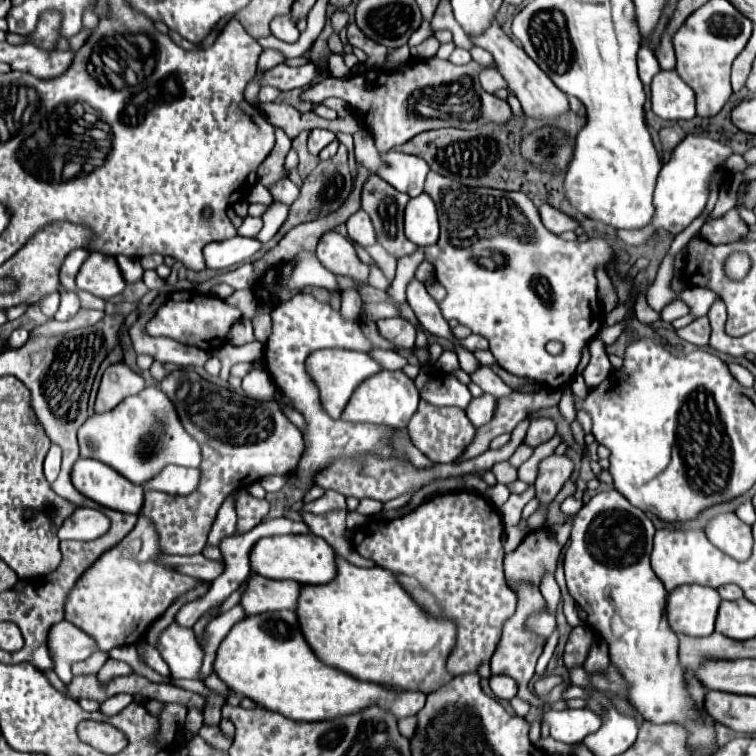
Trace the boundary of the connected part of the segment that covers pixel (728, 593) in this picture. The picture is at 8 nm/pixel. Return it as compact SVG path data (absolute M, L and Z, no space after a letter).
M723 585L723 587L717 589L717 593L721 595L721 599L729 599L729 601L735 601L735 599L743 597L743 591L737 585Z

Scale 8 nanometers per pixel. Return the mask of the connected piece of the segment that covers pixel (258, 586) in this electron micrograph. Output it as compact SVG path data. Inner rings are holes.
M251 575L247 587L241 595L241 605L245 615L257 615L265 611L295 609L301 585L297 581L275 581L261 575Z

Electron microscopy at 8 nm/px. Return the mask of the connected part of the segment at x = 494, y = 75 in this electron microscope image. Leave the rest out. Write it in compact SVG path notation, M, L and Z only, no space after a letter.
M483 71L483 73L481 73L481 87L483 87L487 93L495 93L497 89L507 89L507 83L505 83L505 79L501 77L499 71Z

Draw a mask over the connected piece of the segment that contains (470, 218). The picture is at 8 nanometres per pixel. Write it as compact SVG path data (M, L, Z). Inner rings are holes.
M429 171L427 179L425 179L425 193L429 193L429 197L433 199L435 207L437 207L437 215L439 215L439 225L441 225L441 235L439 235L439 241L433 245L433 247L425 247L425 259L435 267L435 279L447 289L447 297L439 303L441 307L441 313L443 317L449 321L449 319L457 319L461 325L469 327L473 333L477 335L483 335L489 345L491 345L491 353L497 357L499 361L499 367L505 369L507 373L511 375L517 375L517 377L529 377L529 379L537 379L537 381L543 381L547 383L549 387L553 389L561 389L565 385L571 383L571 377L575 375L575 369L579 365L579 359L581 359L581 353L583 349L587 347L587 343L599 333L601 325L603 325L603 313L601 313L601 307L599 307L599 301L597 301L597 277L595 277L595 269L597 267L607 267L607 264L616 257L609 241L603 239L603 237L593 237L593 239L587 239L587 241L563 241L559 235L553 235L549 229L545 229L545 225L541 223L541 217L539 217L539 209L531 203L531 199L525 195L525 193L509 193L509 191L499 191L499 189L487 189L487 187L465 187L449 177L441 177L439 173L435 171ZM479 235L493 235L493 237L487 237L487 239L479 239ZM547 341L561 341L563 343L563 351L561 355L549 355L545 351L545 343Z

